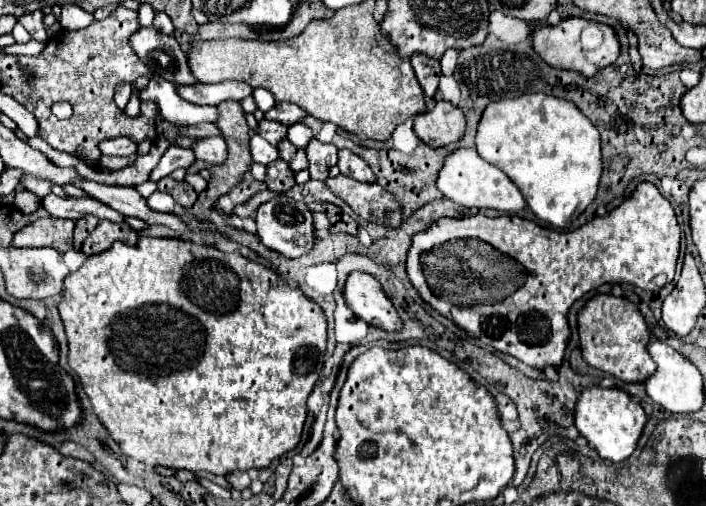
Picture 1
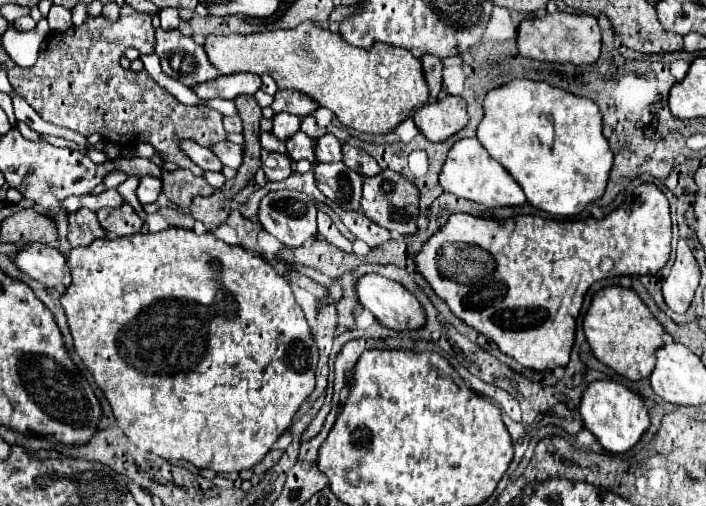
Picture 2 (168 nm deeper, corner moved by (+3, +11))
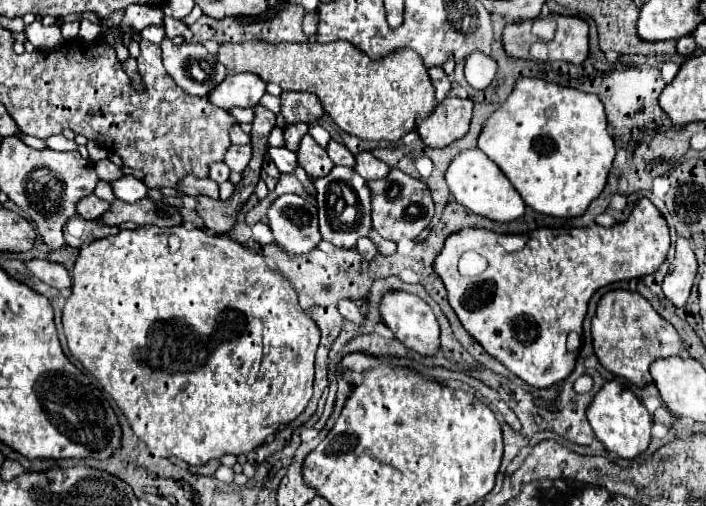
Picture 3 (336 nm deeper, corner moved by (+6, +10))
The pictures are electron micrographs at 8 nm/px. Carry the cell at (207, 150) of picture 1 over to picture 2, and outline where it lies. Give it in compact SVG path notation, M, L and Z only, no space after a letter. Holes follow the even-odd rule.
M222 141L212 147L212 151L218 155L218 159L232 169L238 169L242 165L242 147L230 141Z

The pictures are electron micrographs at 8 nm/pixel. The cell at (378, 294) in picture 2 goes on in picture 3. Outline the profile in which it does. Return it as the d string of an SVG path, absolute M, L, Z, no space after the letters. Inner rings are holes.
M391 288L381 296L379 314L381 314L383 324L407 348L411 348L411 350L415 350L415 352L419 352L423 356L433 356L435 350L439 348L439 324L437 324L437 318L433 314L433 310L427 306L427 302L423 302L419 296Z

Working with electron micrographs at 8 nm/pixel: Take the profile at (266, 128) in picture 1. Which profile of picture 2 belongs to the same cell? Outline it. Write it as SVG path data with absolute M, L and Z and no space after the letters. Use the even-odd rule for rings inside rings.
M278 113L274 119L274 135L280 139L280 141L288 141L296 131L300 131L300 119L290 115L290 113Z

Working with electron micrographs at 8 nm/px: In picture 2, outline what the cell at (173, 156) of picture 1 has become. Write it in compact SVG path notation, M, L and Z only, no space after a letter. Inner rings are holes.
M182 141L182 151L196 163L196 165L200 165L204 171L222 171L222 163L220 163L220 159L210 151L210 149L204 149L204 147L200 147L198 143L194 143L194 141Z

